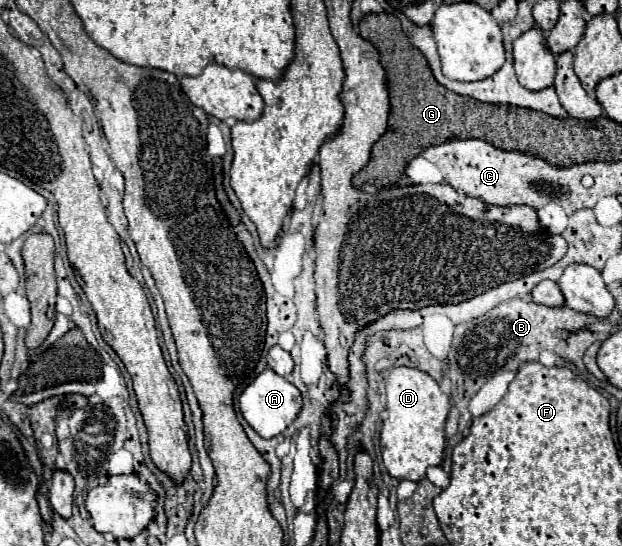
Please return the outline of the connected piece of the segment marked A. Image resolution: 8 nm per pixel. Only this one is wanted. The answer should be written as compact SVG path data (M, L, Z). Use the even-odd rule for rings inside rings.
M266 368L262 374L258 374L240 394L240 412L244 420L262 436L262 438L274 438L280 432L284 432L298 416L302 406L300 390L290 384L286 378L278 376L274 370Z

